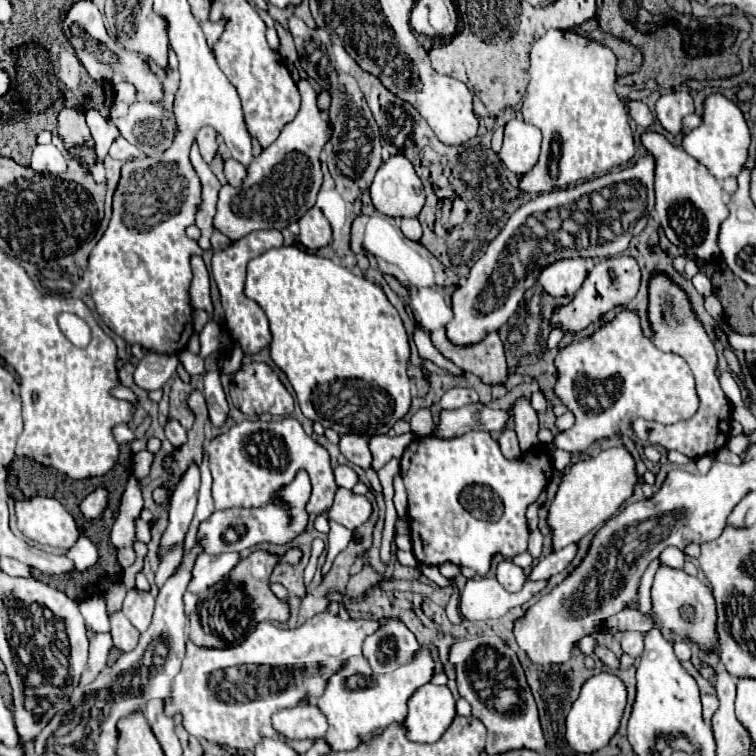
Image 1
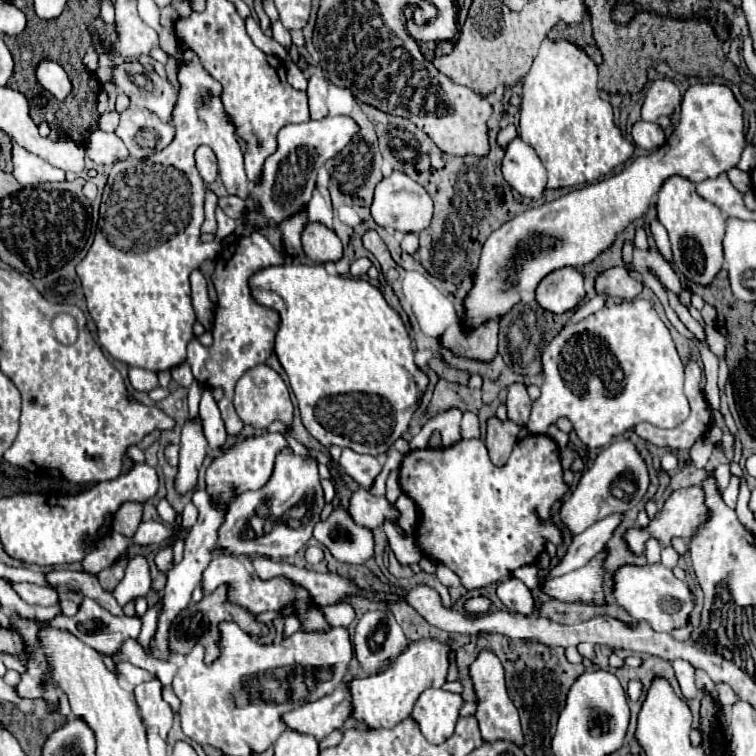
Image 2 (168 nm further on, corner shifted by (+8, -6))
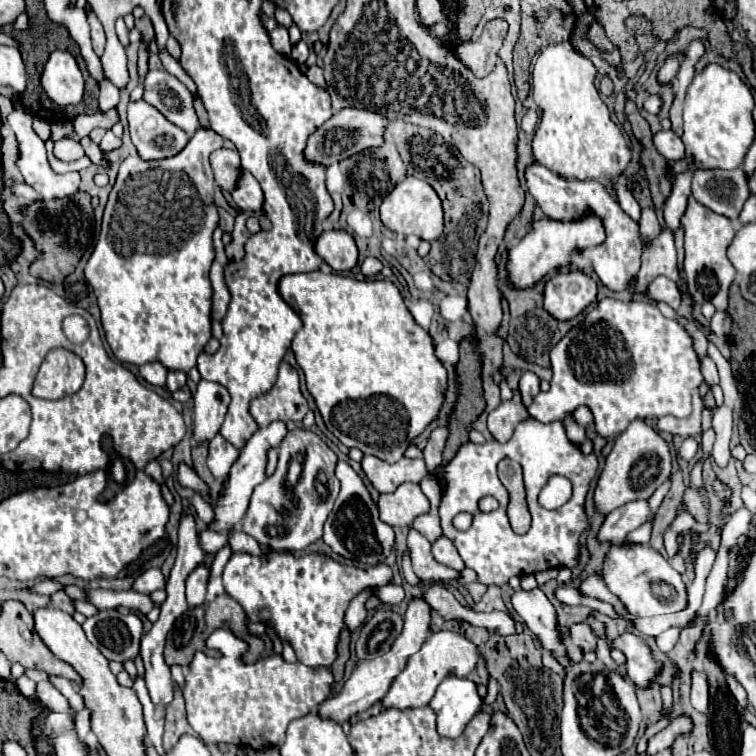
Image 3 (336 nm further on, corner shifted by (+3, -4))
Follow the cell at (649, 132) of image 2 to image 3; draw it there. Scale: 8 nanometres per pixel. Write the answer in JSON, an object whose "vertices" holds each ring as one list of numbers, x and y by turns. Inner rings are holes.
{"vertices":[[671,130,657,132,653,136,653,144,659,150,659,154,665,156,667,160,671,160,671,162,677,162,677,160,685,158,685,144,683,144,683,140]]}

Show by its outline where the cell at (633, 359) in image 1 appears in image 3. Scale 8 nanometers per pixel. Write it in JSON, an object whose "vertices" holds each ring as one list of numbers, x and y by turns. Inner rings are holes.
{"vertices":[[601,300,585,316,585,320,573,326,569,334,551,350,551,370,551,390,535,396,533,404,527,408,529,414,539,422,553,422,563,420,565,414,573,412,577,406,589,406,595,416,597,434,603,438,619,436,635,418,661,418,667,414,677,418,689,416,691,390,705,384,701,362,689,332,683,328,683,324,673,318,665,318,651,302,643,300]]}

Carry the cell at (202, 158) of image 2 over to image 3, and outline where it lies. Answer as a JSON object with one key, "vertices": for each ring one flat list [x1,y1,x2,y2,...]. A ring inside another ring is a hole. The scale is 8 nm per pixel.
{"vertices":[[219,148,211,154,211,166,215,174,215,182,227,190,233,192,239,182,239,172,241,172,241,162,239,162,239,152,237,150,225,150]]}

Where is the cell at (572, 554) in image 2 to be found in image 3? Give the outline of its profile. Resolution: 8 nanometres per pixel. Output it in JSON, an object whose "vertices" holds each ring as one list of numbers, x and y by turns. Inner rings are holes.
{"vertices":[[647,500,627,502,625,506,619,506,611,514,607,514,607,518,599,530,599,540,621,542,629,532,633,532,641,524,645,524,647,516,649,516]]}

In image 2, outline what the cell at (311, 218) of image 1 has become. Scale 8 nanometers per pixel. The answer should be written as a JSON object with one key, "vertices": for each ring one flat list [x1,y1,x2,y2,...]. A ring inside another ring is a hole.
{"vertices":[[308,222,302,230,302,248,304,254,316,262,336,262,342,258,342,242,334,230,326,228,320,222]]}

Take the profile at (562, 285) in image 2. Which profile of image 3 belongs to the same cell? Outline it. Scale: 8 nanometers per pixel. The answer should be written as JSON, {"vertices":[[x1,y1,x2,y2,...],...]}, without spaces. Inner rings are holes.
{"vertices":[[559,272,545,284,543,308,557,320,571,320,597,298,597,284,583,272]]}

